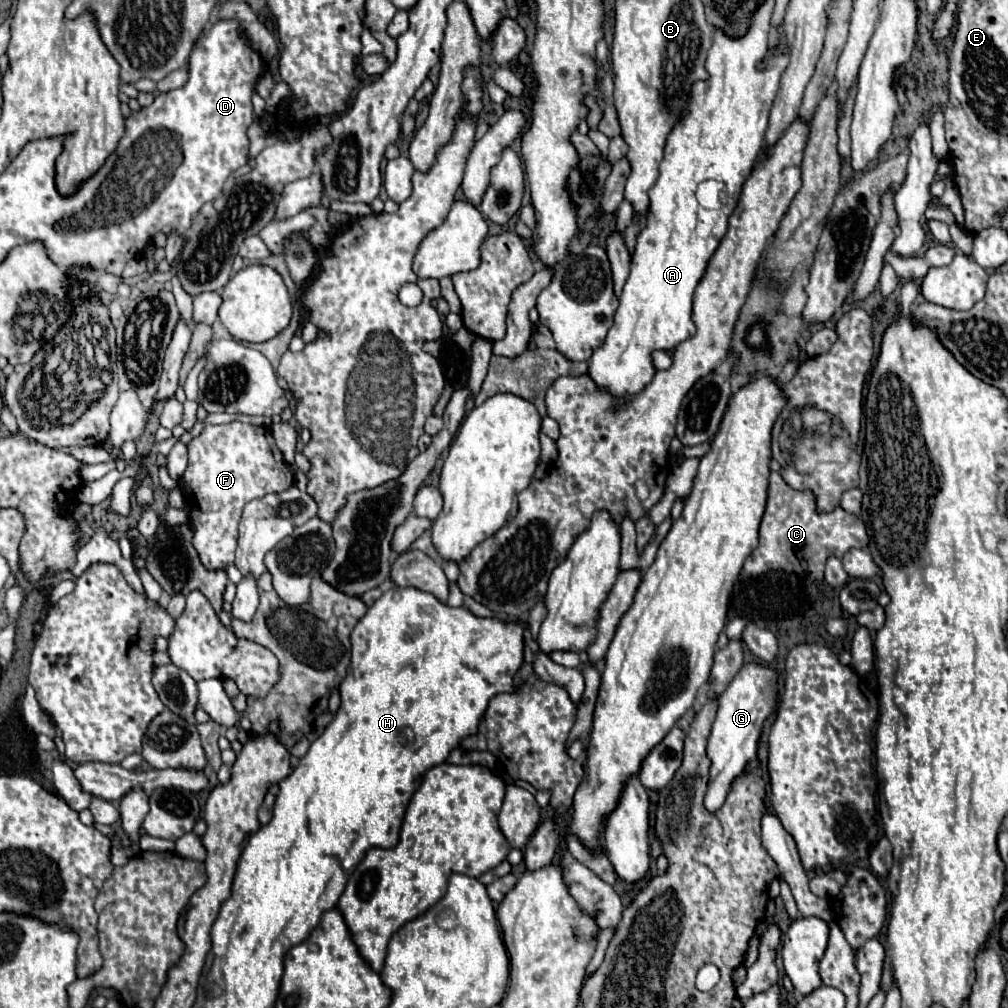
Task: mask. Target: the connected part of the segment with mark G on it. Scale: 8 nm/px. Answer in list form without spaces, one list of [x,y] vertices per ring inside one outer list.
[[[747,663],[735,675],[735,681],[727,685],[727,693],[719,697],[719,709],[713,723],[713,731],[709,737],[707,753],[711,759],[711,777],[709,789],[705,793],[705,807],[707,811],[717,811],[725,797],[729,783],[743,773],[747,761],[757,755],[757,743],[763,731],[763,725],[769,715],[775,711],[777,699],[777,671],[763,663]]]

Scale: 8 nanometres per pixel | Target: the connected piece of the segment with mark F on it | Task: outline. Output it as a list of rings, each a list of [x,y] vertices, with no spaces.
[[[231,421],[227,425],[207,425],[201,435],[187,443],[189,463],[181,477],[181,487],[189,493],[189,521],[193,525],[193,545],[203,561],[205,569],[217,571],[235,561],[237,547],[237,525],[241,509],[247,501],[265,497],[267,493],[281,493],[293,485],[293,475],[283,461],[283,453],[275,445],[275,439],[267,427],[257,427],[241,421]]]

